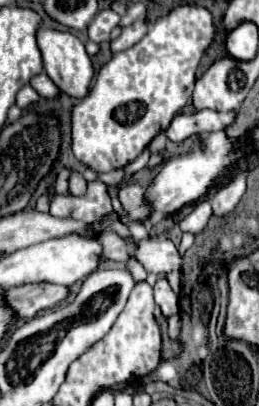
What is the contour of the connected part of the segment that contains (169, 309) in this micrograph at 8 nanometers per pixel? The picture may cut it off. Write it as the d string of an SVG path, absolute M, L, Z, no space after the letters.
M159 277L157 283L153 285L153 289L155 289L155 303L161 307L163 315L165 317L177 315L177 311L179 311L179 307L177 307L177 295L169 287L167 277Z

